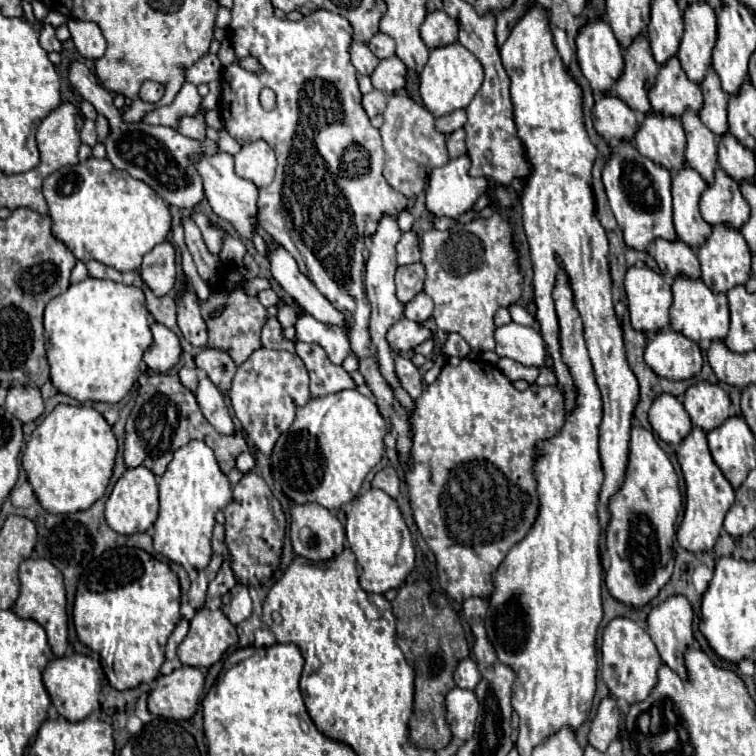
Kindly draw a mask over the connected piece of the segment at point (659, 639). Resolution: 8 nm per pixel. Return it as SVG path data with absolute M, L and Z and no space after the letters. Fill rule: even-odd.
M682 595L668 597L648 615L648 635L652 637L662 661L682 679L688 679L684 651L694 645L692 619L692 605Z

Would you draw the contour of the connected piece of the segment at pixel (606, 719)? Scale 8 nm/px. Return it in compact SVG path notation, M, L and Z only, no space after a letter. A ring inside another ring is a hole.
M614 697L602 699L598 713L590 725L590 733L588 733L590 745L604 753L608 749L608 745L612 743L612 739L618 737L618 731L620 731L618 719L620 719L620 711L618 711L616 699Z

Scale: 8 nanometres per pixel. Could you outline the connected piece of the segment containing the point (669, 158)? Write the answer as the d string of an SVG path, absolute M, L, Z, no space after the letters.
M656 111L646 113L634 135L634 143L644 157L664 165L668 171L678 171L686 165L686 137L680 119L676 117Z

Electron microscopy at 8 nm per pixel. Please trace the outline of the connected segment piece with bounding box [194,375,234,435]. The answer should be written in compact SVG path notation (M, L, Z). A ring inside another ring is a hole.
M202 375L196 387L196 401L204 413L204 417L208 419L208 423L222 435L232 435L234 433L234 423L232 417L228 413L228 407L224 403L224 397L220 395L218 387L206 377Z

